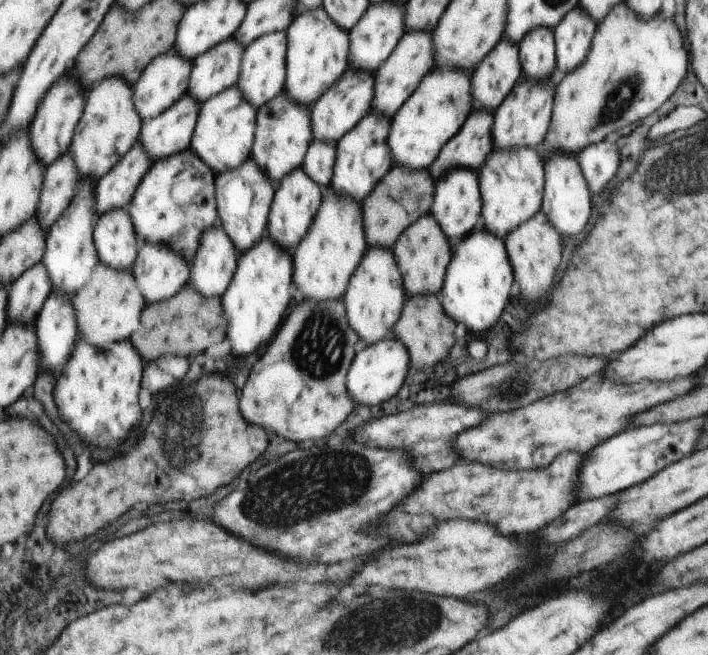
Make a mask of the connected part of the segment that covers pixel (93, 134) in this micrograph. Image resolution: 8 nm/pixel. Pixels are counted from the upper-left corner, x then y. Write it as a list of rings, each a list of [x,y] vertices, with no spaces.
[[[111,76],[89,90],[86,110],[70,148],[82,180],[100,181],[140,140],[144,119],[135,108],[134,96],[134,86],[123,76]]]

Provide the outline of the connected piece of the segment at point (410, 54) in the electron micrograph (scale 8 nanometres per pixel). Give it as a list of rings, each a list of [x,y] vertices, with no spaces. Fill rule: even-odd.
[[[431,31],[406,32],[398,40],[398,44],[391,51],[389,58],[373,72],[374,100],[372,101],[371,109],[379,112],[379,114],[383,114],[383,116],[392,117],[403,102],[407,100],[407,97],[415,90],[421,78],[431,71],[433,66]]]

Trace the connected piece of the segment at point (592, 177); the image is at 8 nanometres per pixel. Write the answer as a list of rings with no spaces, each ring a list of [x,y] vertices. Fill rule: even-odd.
[[[601,140],[582,148],[575,156],[593,195],[599,194],[618,172],[620,154],[614,143]]]

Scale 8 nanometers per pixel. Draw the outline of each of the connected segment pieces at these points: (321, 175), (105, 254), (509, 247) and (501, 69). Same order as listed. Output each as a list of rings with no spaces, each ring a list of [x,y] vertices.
[[[312,140],[305,160],[300,164],[303,171],[315,184],[324,188],[331,182],[333,162],[335,162],[335,142],[329,140]]]
[[[115,208],[100,215],[94,236],[103,264],[115,270],[134,268],[142,241],[129,208]]]
[[[539,212],[533,218],[519,224],[503,240],[505,241],[506,252],[510,258],[510,264],[514,268],[515,282],[519,286],[519,298],[523,306],[535,304],[541,300],[541,296],[551,288],[555,270],[561,262],[561,238],[557,234],[554,224],[545,213]]]
[[[501,39],[473,69],[471,75],[472,97],[475,110],[495,110],[502,100],[517,86],[521,78],[522,66],[518,56],[518,44]]]

